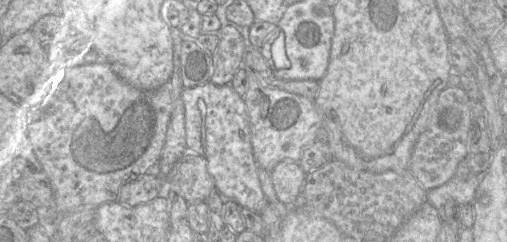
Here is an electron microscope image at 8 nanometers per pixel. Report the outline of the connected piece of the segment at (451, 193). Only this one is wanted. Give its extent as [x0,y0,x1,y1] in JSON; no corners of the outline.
[427,174,483,209]

